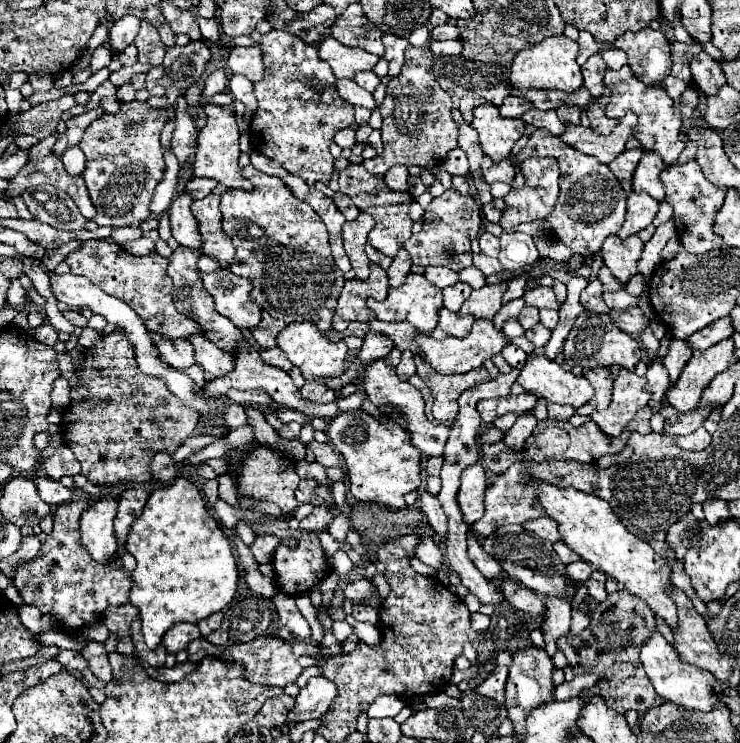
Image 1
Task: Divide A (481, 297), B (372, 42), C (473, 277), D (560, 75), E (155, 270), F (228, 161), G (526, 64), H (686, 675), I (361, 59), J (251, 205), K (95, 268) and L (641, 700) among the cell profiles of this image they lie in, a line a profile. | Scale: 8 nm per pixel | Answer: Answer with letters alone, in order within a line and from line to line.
A
B
C
D G
E K
F
H
I
J
L

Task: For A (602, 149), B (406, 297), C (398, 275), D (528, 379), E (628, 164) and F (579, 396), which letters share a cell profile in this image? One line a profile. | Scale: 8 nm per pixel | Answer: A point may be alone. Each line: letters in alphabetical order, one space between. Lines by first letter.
A
B
C
D F
E

